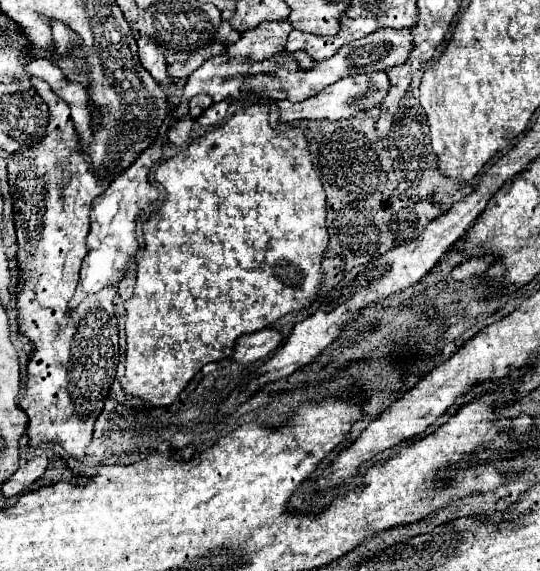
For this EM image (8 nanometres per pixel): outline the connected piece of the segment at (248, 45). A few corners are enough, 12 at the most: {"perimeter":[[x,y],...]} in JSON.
{"perimeter":[[287,18],[261,22],[231,44],[229,56],[265,60],[285,50]]}

